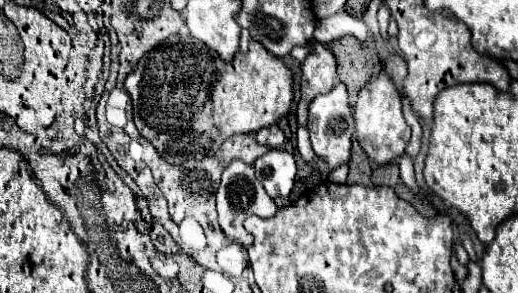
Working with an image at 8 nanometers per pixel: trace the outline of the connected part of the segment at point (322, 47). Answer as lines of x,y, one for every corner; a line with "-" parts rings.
315,39
309,43
313,47
313,53
309,53
301,63
301,99
297,105
299,125
307,125
307,109
311,99
319,93
329,93
337,79
337,61
331,53
331,47

